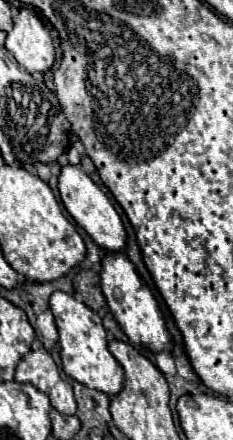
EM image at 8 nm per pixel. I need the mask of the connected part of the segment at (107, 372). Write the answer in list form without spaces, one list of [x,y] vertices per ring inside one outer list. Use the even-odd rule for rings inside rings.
[[[56,290],[50,296],[50,310],[52,310],[56,326],[58,326],[58,344],[56,346],[58,346],[58,352],[62,358],[64,372],[88,388],[106,392],[108,396],[118,394],[118,390],[122,390],[124,370],[108,350],[106,330],[102,326],[102,318],[98,316],[98,312],[92,312],[84,302],[76,300],[72,294],[66,294],[60,290]]]

